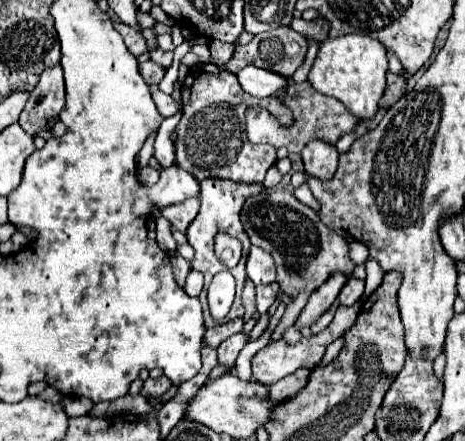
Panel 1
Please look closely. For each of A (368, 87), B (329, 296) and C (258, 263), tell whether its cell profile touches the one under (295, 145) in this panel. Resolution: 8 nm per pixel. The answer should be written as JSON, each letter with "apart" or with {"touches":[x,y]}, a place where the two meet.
{"A":{"touches":[334,98]},"B":"apart","C":"apart"}

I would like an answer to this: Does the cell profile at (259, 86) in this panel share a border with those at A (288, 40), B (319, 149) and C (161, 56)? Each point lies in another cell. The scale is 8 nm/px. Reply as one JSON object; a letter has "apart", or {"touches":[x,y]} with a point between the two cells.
{"A":{"touches":[264,68]},"B":"apart","C":"apart"}

